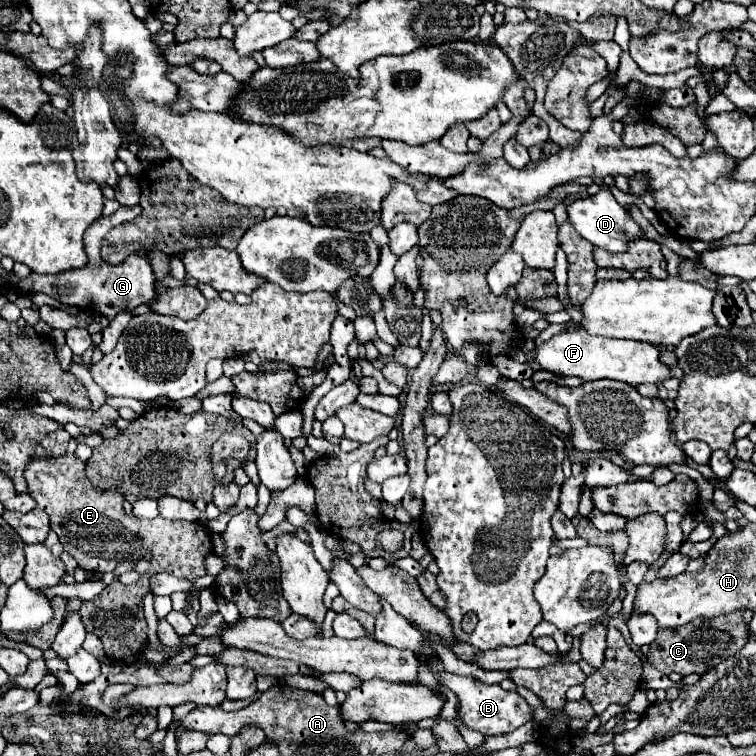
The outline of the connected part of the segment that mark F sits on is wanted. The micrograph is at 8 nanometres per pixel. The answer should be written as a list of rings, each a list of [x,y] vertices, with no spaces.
[[[582,329],[564,331],[554,335],[550,341],[542,343],[536,349],[536,361],[554,373],[574,375],[582,381],[594,379],[614,379],[624,381],[632,387],[640,383],[662,383],[670,379],[670,367],[660,361],[660,351],[656,345],[648,345],[646,341],[628,341],[628,339],[610,339],[610,337],[592,337]]]

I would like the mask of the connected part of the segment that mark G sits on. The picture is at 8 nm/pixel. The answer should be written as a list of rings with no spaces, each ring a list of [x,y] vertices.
[[[136,205],[136,207],[120,207],[110,217],[102,217],[86,233],[86,253],[88,253],[90,261],[84,269],[72,269],[68,273],[58,273],[56,277],[30,273],[24,281],[20,281],[20,285],[18,285],[20,291],[22,293],[30,293],[30,291],[46,293],[46,295],[54,297],[56,301],[60,301],[62,305],[78,307],[78,309],[84,309],[86,313],[100,313],[108,321],[112,321],[120,311],[132,311],[138,305],[148,303],[154,297],[154,273],[148,263],[148,251],[136,251],[136,253],[128,255],[120,265],[110,265],[100,257],[100,243],[106,237],[106,233],[120,223],[132,221],[140,213],[142,213],[142,207]]]

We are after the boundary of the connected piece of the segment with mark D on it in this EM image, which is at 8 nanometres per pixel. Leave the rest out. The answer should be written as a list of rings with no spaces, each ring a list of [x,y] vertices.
[[[602,189],[592,197],[582,197],[582,199],[574,199],[568,205],[568,221],[572,223],[572,227],[584,237],[588,239],[592,245],[602,247],[606,251],[612,253],[624,253],[624,249],[628,249],[630,241],[642,239],[646,233],[644,229],[630,217],[630,213],[626,211],[626,207],[622,207],[610,189]]]

